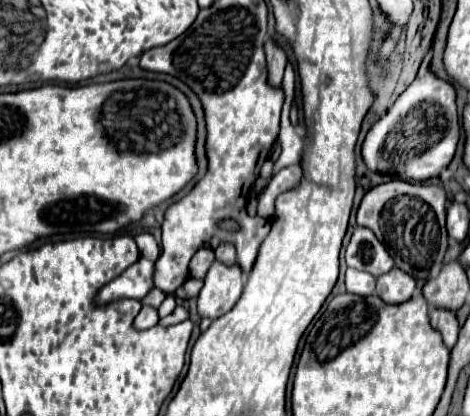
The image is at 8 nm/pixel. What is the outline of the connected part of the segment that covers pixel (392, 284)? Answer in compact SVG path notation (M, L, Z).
M393 268L391 272L377 278L377 294L387 304L407 302L415 292L415 278L401 268Z

